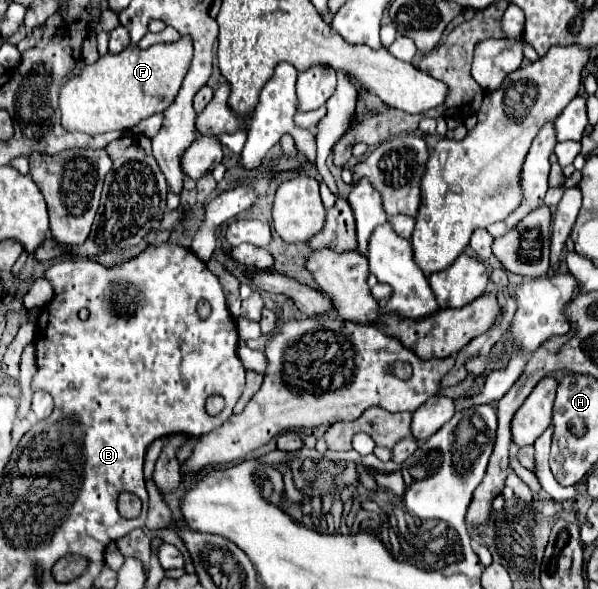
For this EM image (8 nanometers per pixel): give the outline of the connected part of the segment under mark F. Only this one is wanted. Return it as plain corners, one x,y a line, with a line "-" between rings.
191,37
173,43
155,43
149,49
127,47
117,55
103,55
93,65
85,65
81,73
61,87
61,125
67,131
99,135
107,131
125,131
139,121
165,111
177,97
181,83
193,59

